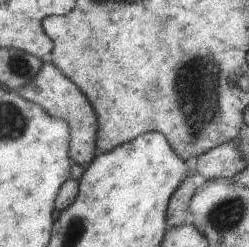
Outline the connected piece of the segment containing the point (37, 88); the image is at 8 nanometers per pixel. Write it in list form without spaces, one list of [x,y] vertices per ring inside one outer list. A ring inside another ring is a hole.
[[[50,58],[44,59],[39,74],[26,87],[19,91],[21,97],[25,97],[27,101],[41,106],[51,116],[57,116],[61,120],[65,120],[70,125],[71,132],[71,151],[69,156],[75,164],[86,167],[93,156],[93,140],[95,140],[95,130],[98,130],[97,116],[91,108],[91,104],[87,102],[87,98],[83,96],[83,92],[61,74],[61,70],[53,64]]]

